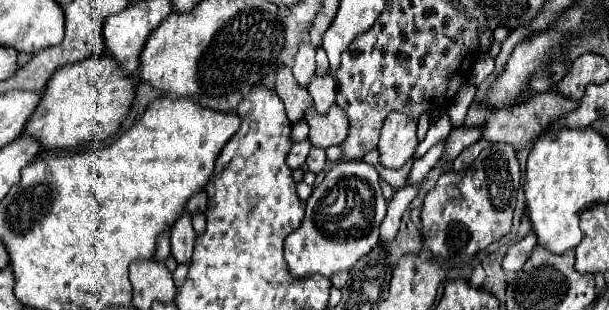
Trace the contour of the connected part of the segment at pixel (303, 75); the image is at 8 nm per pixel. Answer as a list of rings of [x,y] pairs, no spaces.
[[[306,36],[304,42],[300,44],[300,50],[298,50],[296,58],[294,58],[294,68],[292,68],[294,78],[296,78],[296,82],[298,82],[302,88],[308,88],[308,84],[310,84],[310,80],[312,80],[312,76],[314,76],[314,70],[316,70],[314,54],[316,54],[316,52],[312,52],[312,46],[308,44],[308,36]]]

